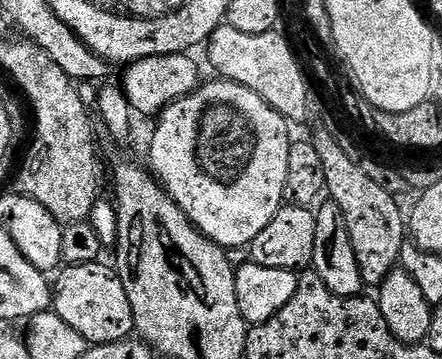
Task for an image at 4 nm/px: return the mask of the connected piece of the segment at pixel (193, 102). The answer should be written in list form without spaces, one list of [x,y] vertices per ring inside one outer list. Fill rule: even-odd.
[[[217,78],[215,82],[205,82],[186,97],[175,99],[166,110],[160,112],[155,120],[155,123],[157,122],[156,128],[152,131],[152,144],[148,147],[146,163],[152,174],[164,186],[164,190],[168,192],[170,198],[182,209],[182,213],[186,213],[186,217],[190,217],[190,221],[207,239],[214,240],[225,249],[233,249],[232,247],[247,248],[254,241],[254,237],[258,237],[258,233],[262,233],[262,229],[266,229],[266,225],[270,225],[270,221],[274,221],[274,217],[279,213],[280,208],[285,206],[286,168],[290,166],[290,145],[294,139],[293,136],[288,136],[288,130],[290,130],[288,120],[282,118],[273,107],[266,105],[266,101],[262,101],[262,97],[258,97],[258,93],[254,93],[237,83],[232,83],[228,79]]]

